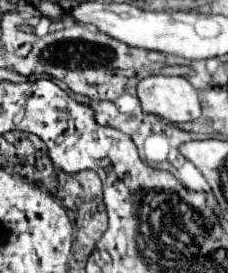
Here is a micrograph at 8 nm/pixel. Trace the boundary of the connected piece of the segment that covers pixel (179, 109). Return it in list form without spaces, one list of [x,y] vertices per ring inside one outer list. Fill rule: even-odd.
[[[150,75],[138,83],[138,99],[144,113],[166,117],[172,123],[200,117],[200,99],[186,77]]]

